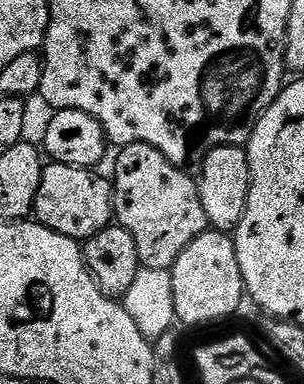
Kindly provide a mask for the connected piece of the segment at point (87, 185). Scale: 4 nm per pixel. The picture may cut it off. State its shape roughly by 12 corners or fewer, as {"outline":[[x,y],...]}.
{"outline":[[50,163],[33,216],[85,243],[115,220],[94,169]]}

